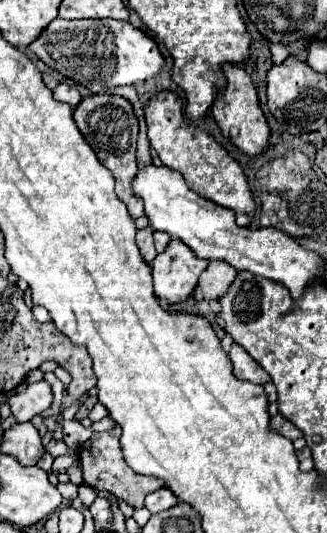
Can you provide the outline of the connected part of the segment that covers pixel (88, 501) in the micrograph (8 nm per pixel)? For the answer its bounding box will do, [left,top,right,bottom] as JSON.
[78,486,96,510]

